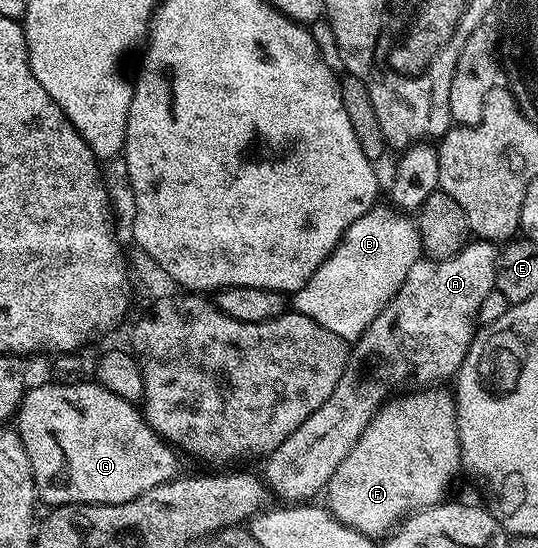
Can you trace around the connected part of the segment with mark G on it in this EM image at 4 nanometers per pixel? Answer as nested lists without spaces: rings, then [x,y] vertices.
[[[94,381],[49,382],[42,383],[39,387],[31,386],[23,395],[16,412],[16,430],[28,453],[34,489],[41,502],[43,499],[49,505],[127,503],[140,497],[157,483],[169,483],[179,474],[179,456],[165,440],[158,438],[158,434],[149,427],[145,415],[135,404],[116,397],[116,393],[98,386]]]

